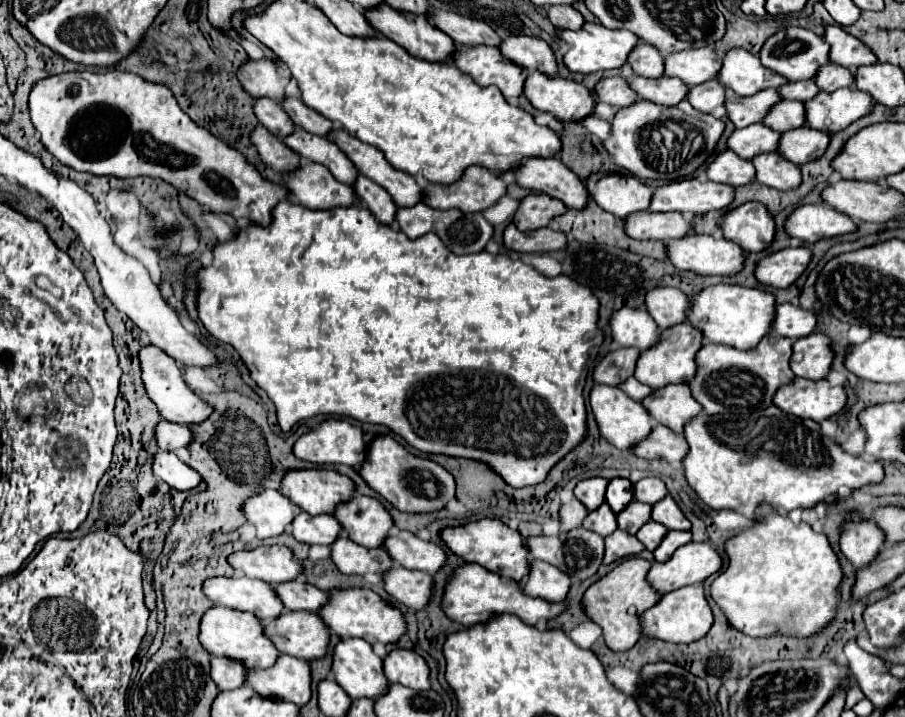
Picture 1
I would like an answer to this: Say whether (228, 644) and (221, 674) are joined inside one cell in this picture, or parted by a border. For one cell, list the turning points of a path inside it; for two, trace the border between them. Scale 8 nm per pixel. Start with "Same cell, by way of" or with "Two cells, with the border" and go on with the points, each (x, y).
Two cells, with the border (211, 657), (231, 658), (235, 661), (241, 662), (248, 669)

